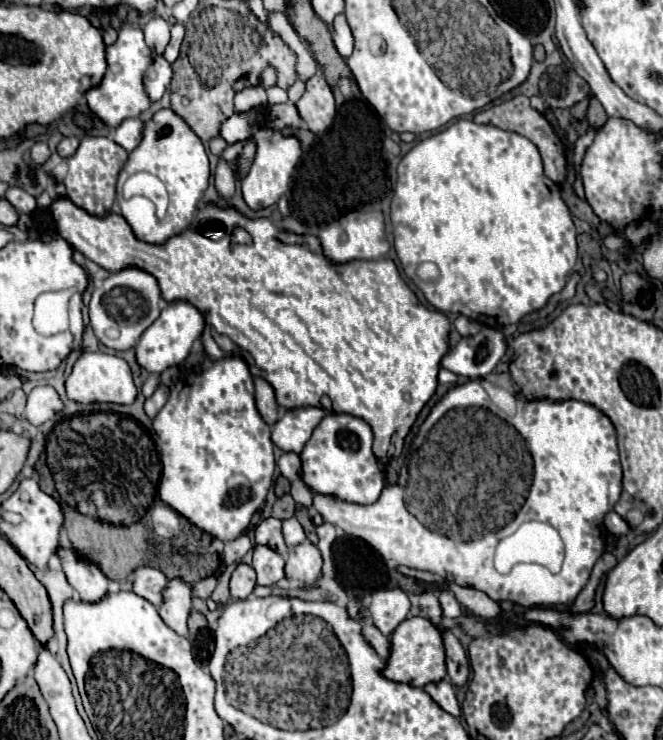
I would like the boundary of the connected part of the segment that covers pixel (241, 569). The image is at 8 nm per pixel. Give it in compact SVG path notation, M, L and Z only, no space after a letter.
M237 565L237 569L231 575L231 597L233 599L245 599L251 595L255 587L255 569L251 565Z

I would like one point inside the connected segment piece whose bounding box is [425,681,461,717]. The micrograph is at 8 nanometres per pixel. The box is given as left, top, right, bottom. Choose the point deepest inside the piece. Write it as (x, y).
(442, 693)

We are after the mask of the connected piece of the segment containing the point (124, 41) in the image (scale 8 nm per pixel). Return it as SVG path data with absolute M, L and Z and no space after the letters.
M123 25L119 29L117 41L113 45L109 45L105 49L105 53L107 53L107 71L105 71L101 83L91 87L85 93L85 99L87 99L89 109L95 111L95 115L99 115L99 119L103 119L109 127L115 129L125 119L137 117L141 111L145 111L151 105L151 101L147 99L145 87L143 87L143 73L149 67L149 63L153 61L153 51L143 41L143 31L139 27Z

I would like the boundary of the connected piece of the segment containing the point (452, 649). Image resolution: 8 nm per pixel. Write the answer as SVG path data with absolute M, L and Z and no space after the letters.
M443 629L443 645L445 645L445 661L447 661L447 673L455 685L465 685L469 677L469 661L465 657L465 651L459 643L459 639L449 631Z

